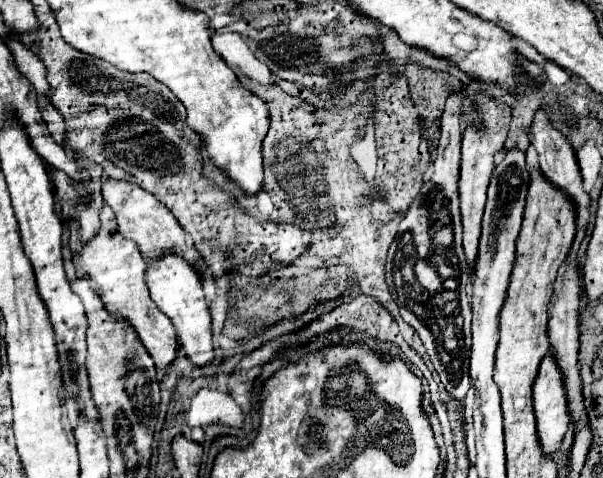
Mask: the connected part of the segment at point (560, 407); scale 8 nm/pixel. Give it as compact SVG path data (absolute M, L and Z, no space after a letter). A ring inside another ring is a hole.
M548 352L540 364L538 380L534 382L534 412L542 450L552 456L570 426L564 378L554 352Z

